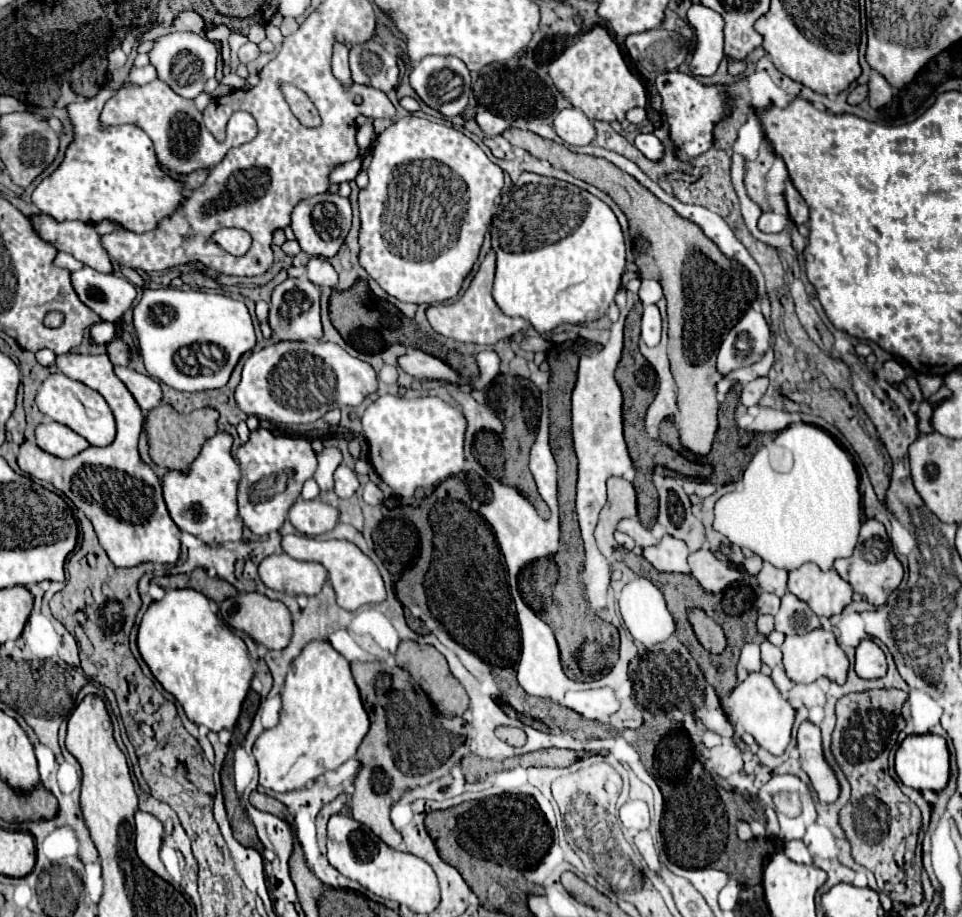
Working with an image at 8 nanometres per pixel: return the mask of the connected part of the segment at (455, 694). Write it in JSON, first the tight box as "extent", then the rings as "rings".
{"extent":[395,641,469,717],"rings":[[[401,641],[397,653],[395,653],[397,665],[411,673],[411,677],[421,685],[421,689],[427,693],[427,697],[435,703],[435,707],[449,717],[463,715],[469,707],[469,695],[461,687],[461,683],[451,675],[445,657],[433,647],[433,645],[421,645],[417,641]]]}

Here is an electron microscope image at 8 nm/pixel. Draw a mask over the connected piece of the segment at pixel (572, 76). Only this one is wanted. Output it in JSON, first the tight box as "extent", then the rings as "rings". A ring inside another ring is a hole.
{"extent":[549,25,647,123],"rings":[[[595,25],[593,29],[578,35],[575,43],[551,63],[549,75],[561,95],[573,107],[579,107],[589,119],[621,123],[629,109],[647,105],[647,91],[643,81],[631,73],[619,45],[601,25]]]}

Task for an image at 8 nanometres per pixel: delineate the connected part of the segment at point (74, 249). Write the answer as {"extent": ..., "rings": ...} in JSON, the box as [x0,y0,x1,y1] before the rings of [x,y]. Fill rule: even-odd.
{"extent":[31,215,111,273],"rings":[[[39,215],[31,219],[35,231],[55,245],[59,251],[71,253],[75,259],[85,263],[87,267],[93,267],[101,273],[111,273],[111,261],[107,251],[101,245],[99,233],[95,233],[93,225],[83,221],[63,221],[57,223],[47,215]]]}

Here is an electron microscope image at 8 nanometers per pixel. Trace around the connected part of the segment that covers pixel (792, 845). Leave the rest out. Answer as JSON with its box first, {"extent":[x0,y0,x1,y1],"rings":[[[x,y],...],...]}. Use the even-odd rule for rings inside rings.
{"extent":[785,841,813,863],"rings":[[[789,841],[789,843],[785,843],[785,853],[787,853],[787,857],[789,857],[791,861],[795,861],[795,863],[813,863],[811,853],[809,853],[809,849],[805,847],[803,841]]]}

